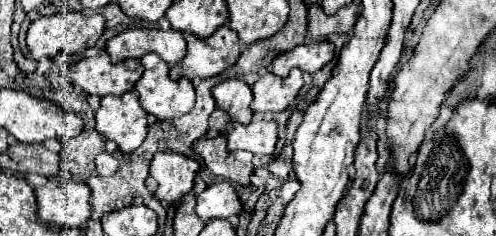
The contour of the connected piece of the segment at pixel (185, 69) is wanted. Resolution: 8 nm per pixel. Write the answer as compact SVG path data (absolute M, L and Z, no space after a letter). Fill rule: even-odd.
M221 25L213 35L199 39L187 37L187 55L175 67L171 67L171 79L179 77L215 77L231 67L241 55L239 37L229 25Z

